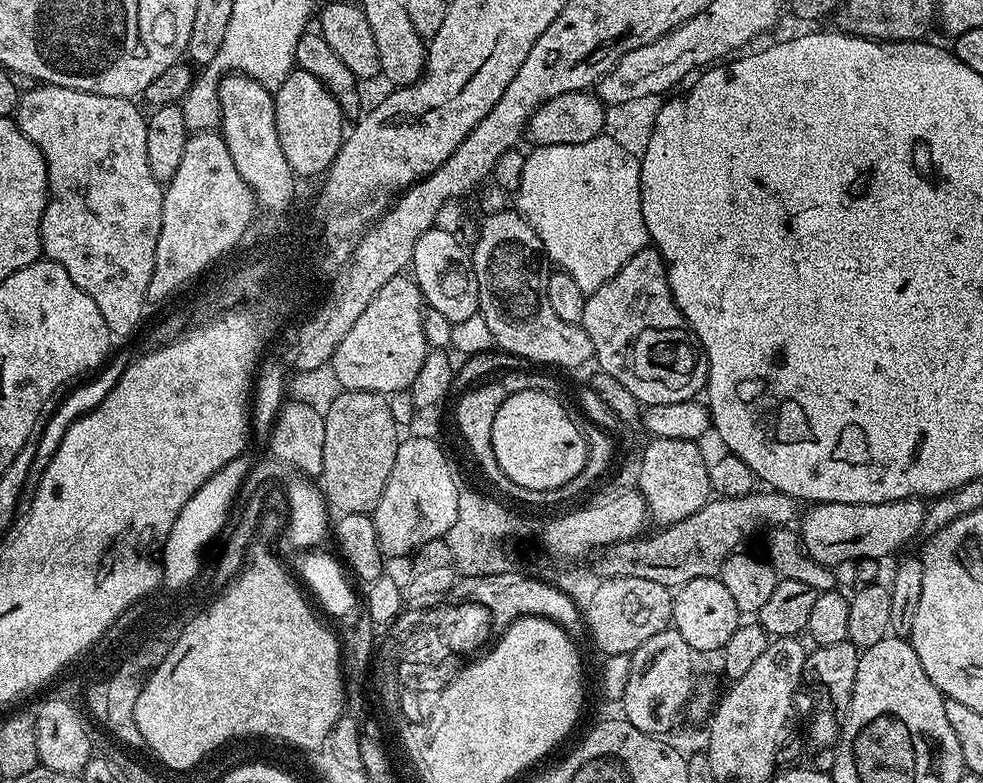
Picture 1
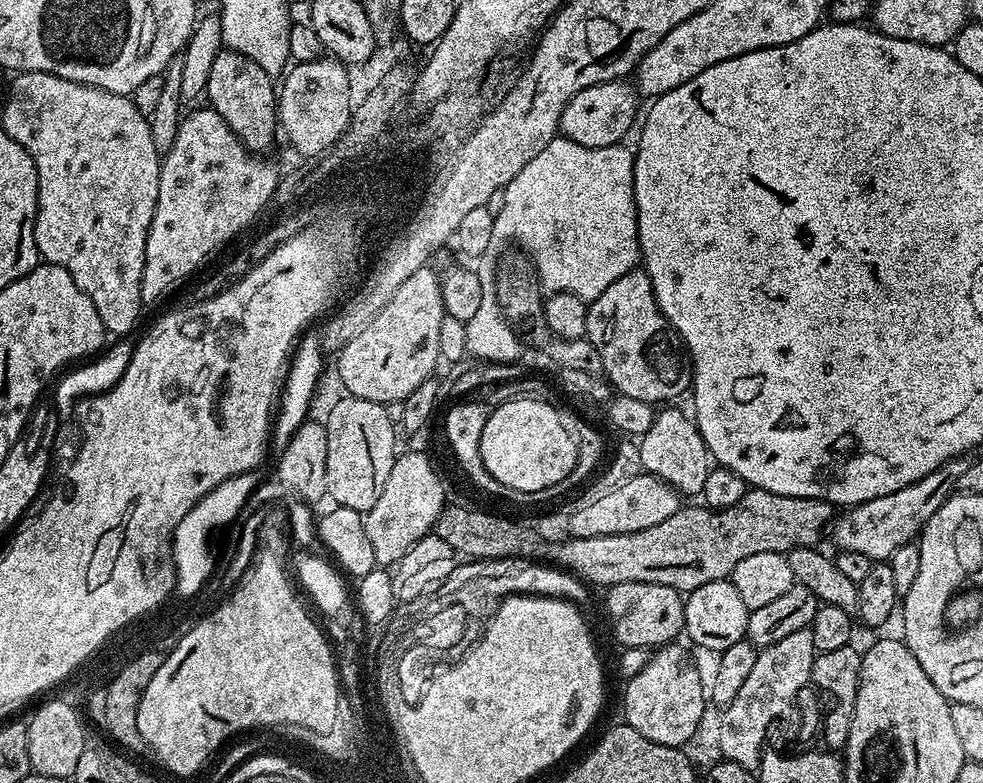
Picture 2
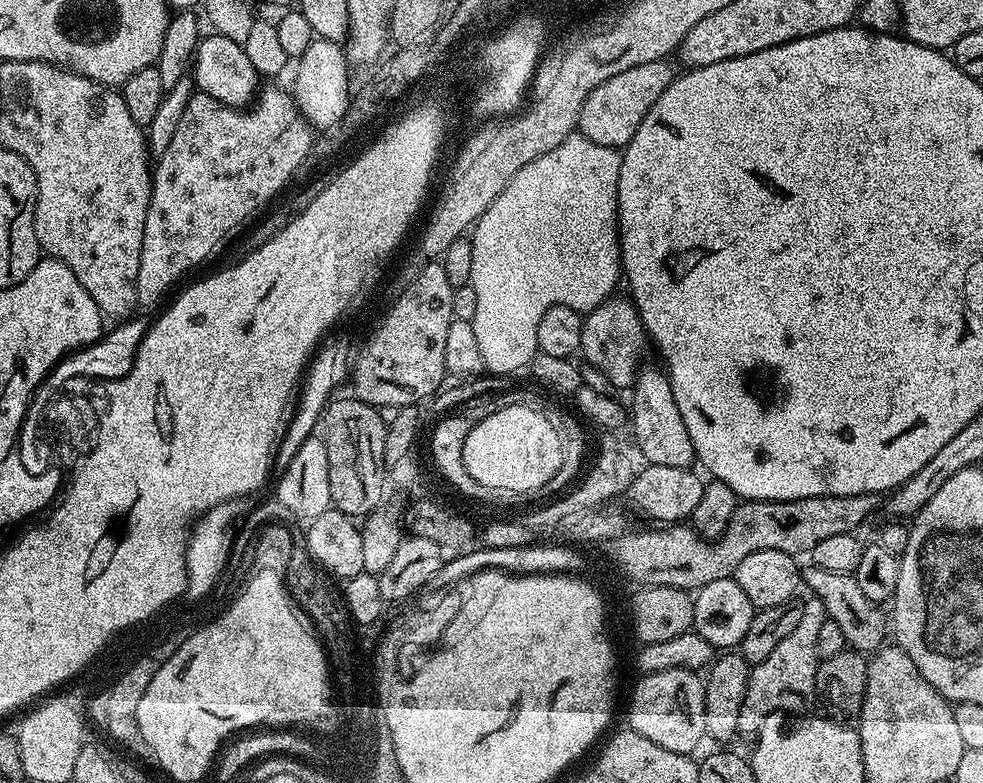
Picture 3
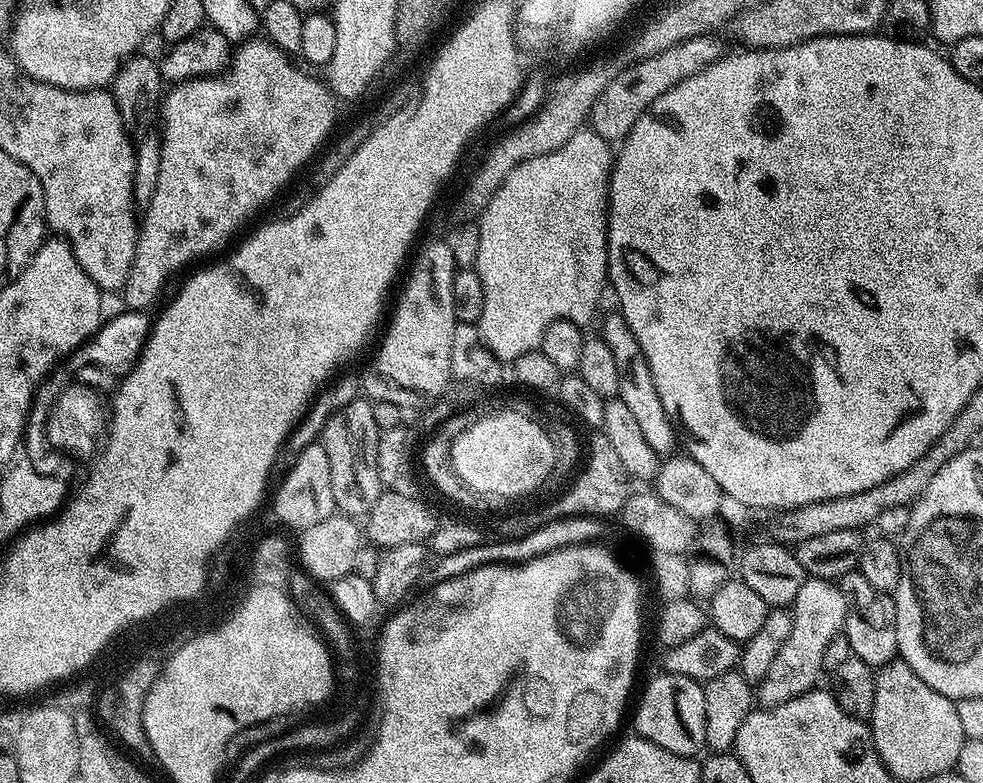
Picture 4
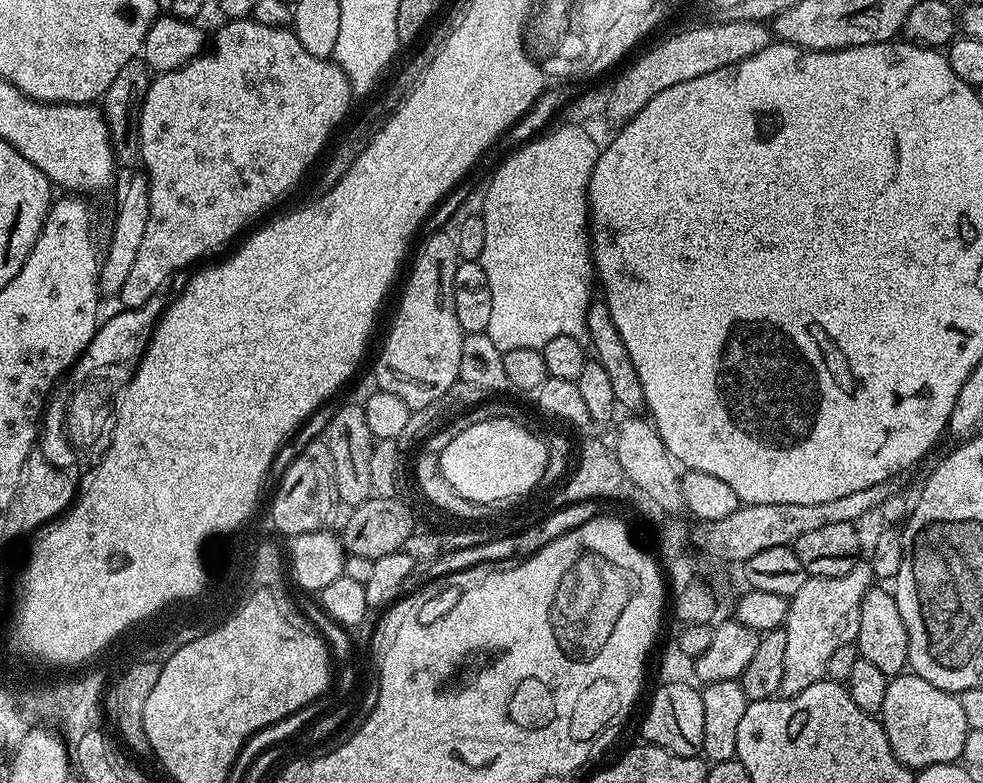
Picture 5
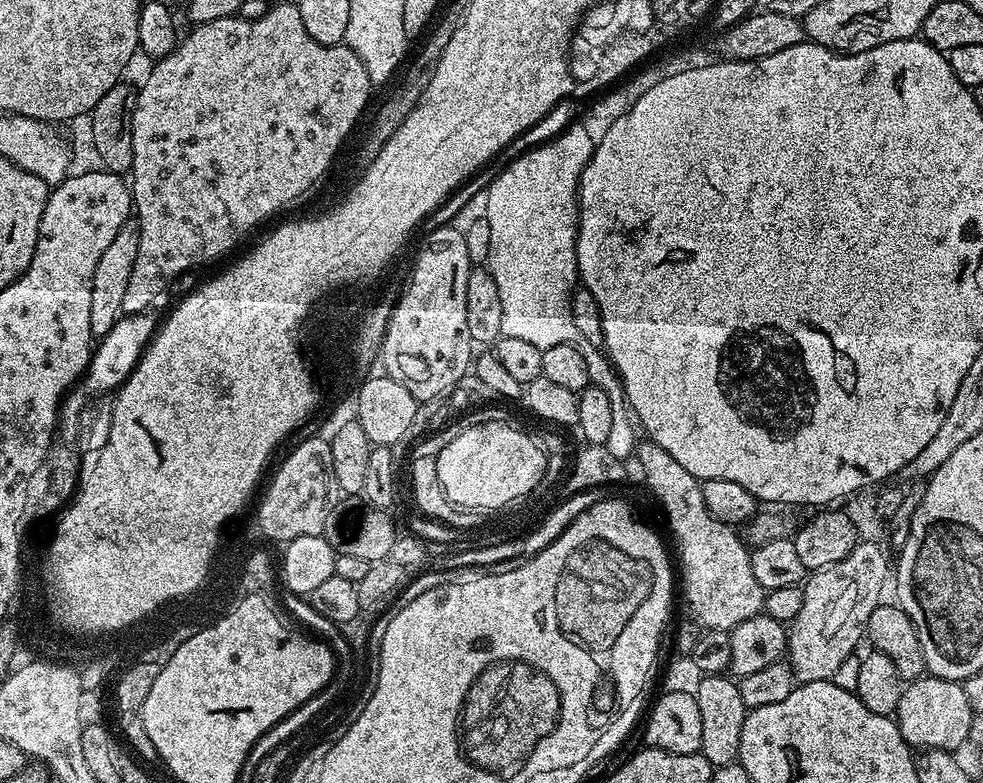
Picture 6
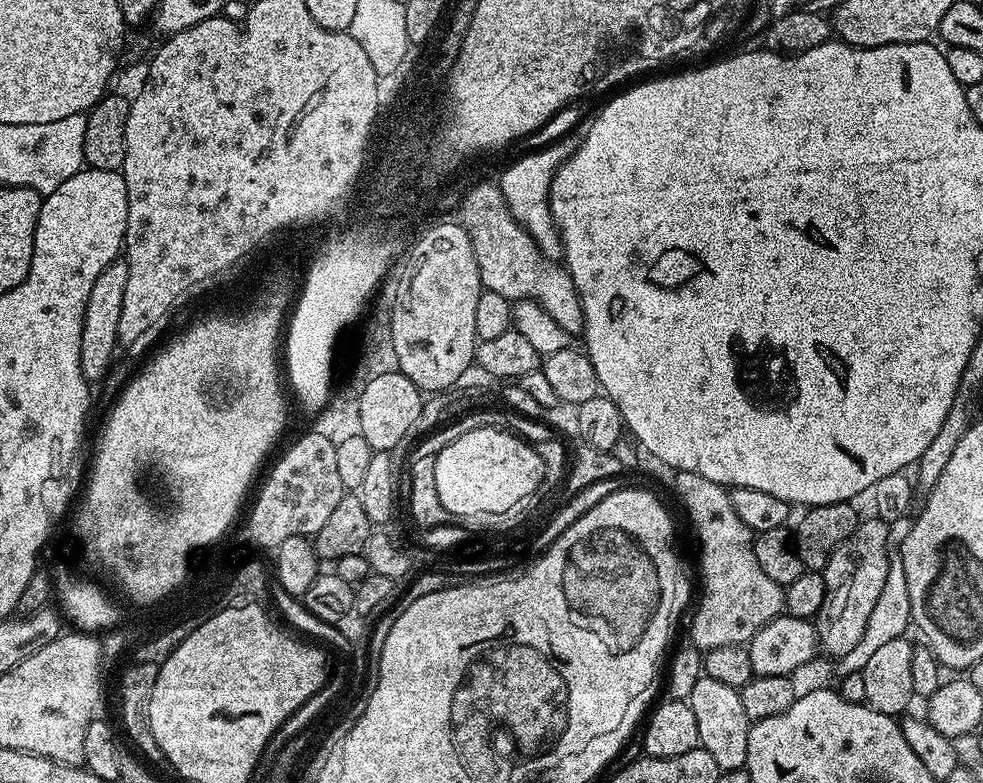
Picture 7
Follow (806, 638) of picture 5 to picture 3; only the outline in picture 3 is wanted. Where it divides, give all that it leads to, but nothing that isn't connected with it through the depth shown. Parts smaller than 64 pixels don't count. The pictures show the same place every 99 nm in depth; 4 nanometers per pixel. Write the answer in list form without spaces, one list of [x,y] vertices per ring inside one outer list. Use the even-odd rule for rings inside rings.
[[[808,598],[808,601],[803,601],[802,618],[798,626],[794,626],[793,632],[786,634],[786,638],[782,638],[778,646],[774,646],[774,651],[770,653],[770,658],[766,658],[766,662],[751,665],[746,698],[742,698],[741,725],[760,724],[767,716],[800,708],[807,702],[808,696],[817,695],[818,630],[825,618],[826,613],[820,600]]]

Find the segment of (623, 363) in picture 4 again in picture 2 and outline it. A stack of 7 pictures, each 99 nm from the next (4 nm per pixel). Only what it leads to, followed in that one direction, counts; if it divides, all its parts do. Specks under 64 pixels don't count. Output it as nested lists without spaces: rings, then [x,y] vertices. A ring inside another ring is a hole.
[[[676,406],[661,407],[659,411],[653,415],[652,425],[646,430],[646,434],[639,437],[638,443],[641,450],[641,466],[647,475],[656,476],[662,482],[666,482],[671,488],[676,489],[681,497],[699,497],[706,486],[706,474],[710,467],[710,453],[706,442],[702,438],[702,434],[696,429],[695,419],[693,419],[689,413],[687,416],[686,413],[679,412],[678,409],[672,407]]]

